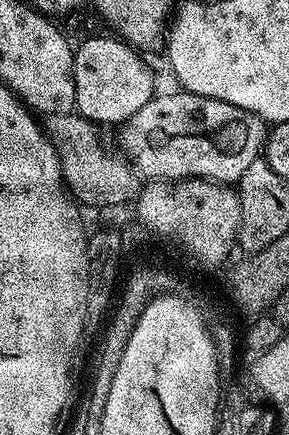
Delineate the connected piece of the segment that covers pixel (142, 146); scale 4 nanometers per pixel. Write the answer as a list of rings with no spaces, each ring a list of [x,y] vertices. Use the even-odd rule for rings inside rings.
[[[184,90],[176,91],[177,92],[169,92],[166,96],[161,96],[161,94],[154,95],[153,99],[147,102],[147,106],[143,106],[143,110],[135,110],[135,114],[131,114],[131,118],[125,121],[123,127],[120,129],[120,132],[122,131],[121,144],[125,147],[125,152],[123,151],[124,159],[128,161],[142,177],[149,176],[145,178],[153,182],[176,182],[178,180],[191,179],[212,180],[226,186],[236,185],[237,179],[243,174],[243,170],[247,170],[247,166],[251,166],[251,162],[255,162],[262,155],[267,135],[266,121],[261,120],[255,114],[251,114],[239,106],[231,106],[231,102],[207,98],[206,96],[195,94],[194,92],[187,92]]]

